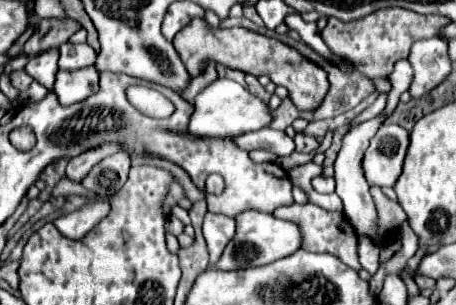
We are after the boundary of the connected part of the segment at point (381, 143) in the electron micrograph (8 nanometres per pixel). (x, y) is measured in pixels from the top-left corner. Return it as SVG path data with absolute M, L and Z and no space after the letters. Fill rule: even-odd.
M381 124L363 158L365 178L371 186L393 186L401 174L409 146L409 132L397 124Z

